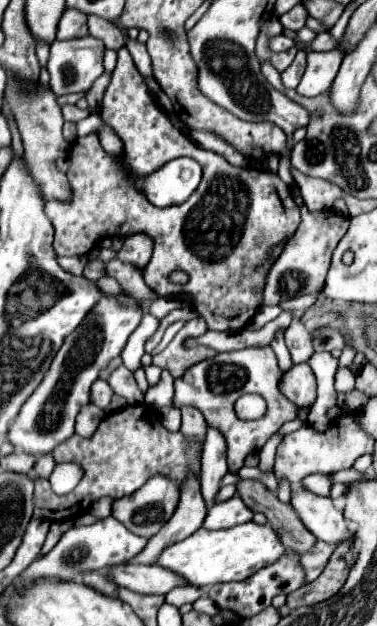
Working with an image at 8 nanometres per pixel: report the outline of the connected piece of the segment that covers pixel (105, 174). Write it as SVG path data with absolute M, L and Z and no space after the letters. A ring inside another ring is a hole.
M127 48L119 50L117 68L113 70L111 82L101 100L99 116L123 140L123 156L115 158L107 154L101 148L97 134L89 134L73 142L69 150L69 170L67 170L67 178L73 188L73 200L67 204L61 204L55 200L45 204L45 214L49 216L55 228L55 242L53 242L55 252L59 256L85 256L97 246L97 240L101 236L129 236L129 234L145 232L155 240L153 258L145 266L145 274L143 274L151 290L155 290L159 296L183 296L191 300L191 304L195 306L209 330L239 332L241 328L245 328L261 306L259 294L269 274L269 266L265 258L271 254L275 246L287 242L295 234L301 222L299 206L293 200L289 186L275 172L261 172L261 170L231 166L223 156L201 148L191 138L187 138L179 128L175 128L171 120L163 114L163 110L157 106L153 96L149 94L149 88L143 76L139 74L139 70L135 68L133 58ZM179 156L189 156L197 160L203 168L203 180L197 186L195 194L191 194L183 204L157 208L147 200L147 196L143 196L143 192L135 188L135 184L131 182L131 176L143 178L151 174L155 168L169 162L169 158L179 158ZM173 270L187 272L189 282L183 286L171 284L169 274Z

